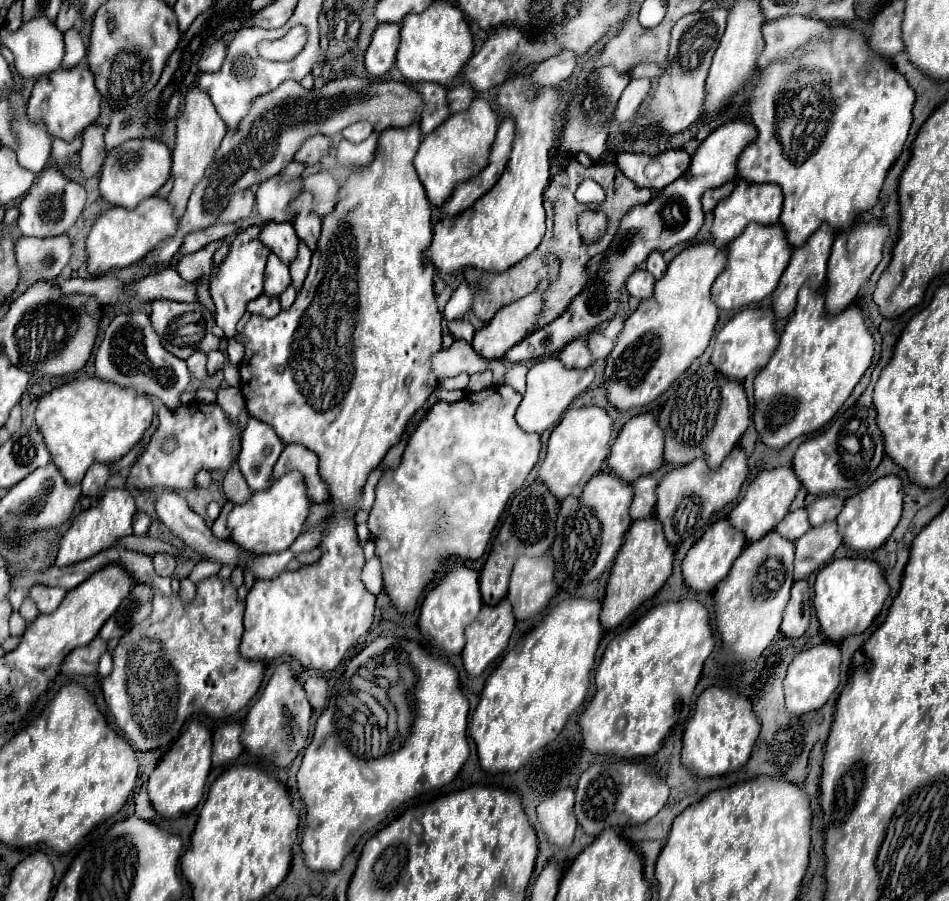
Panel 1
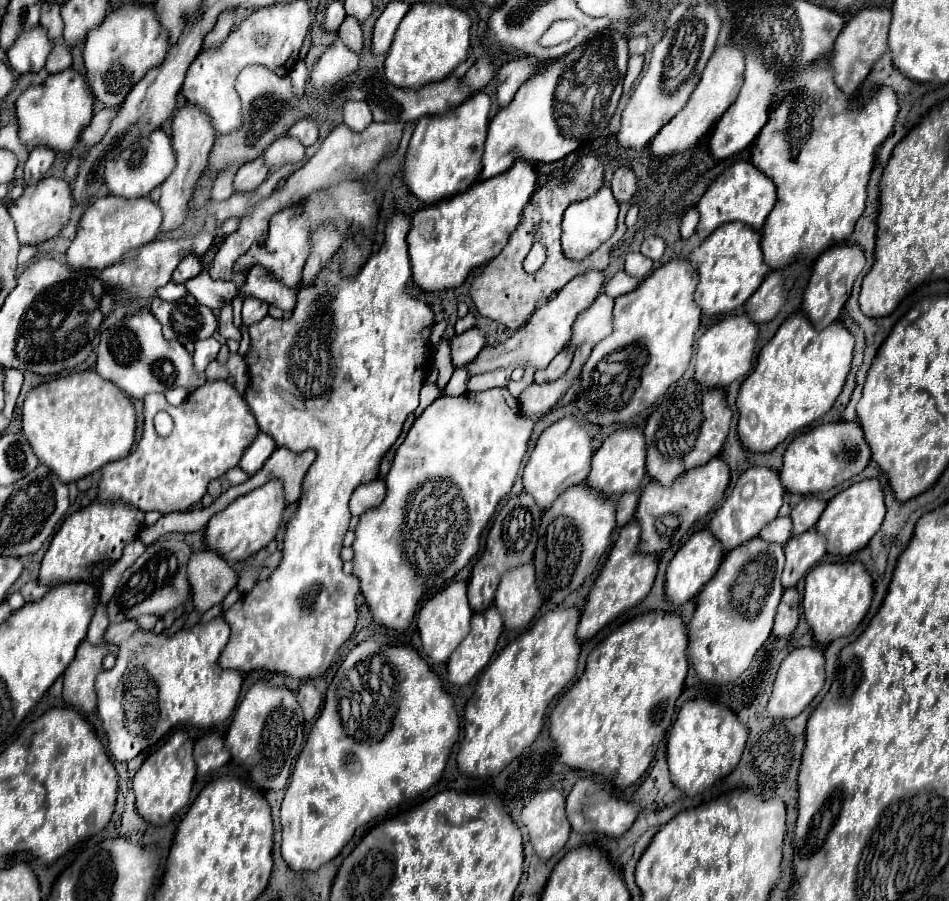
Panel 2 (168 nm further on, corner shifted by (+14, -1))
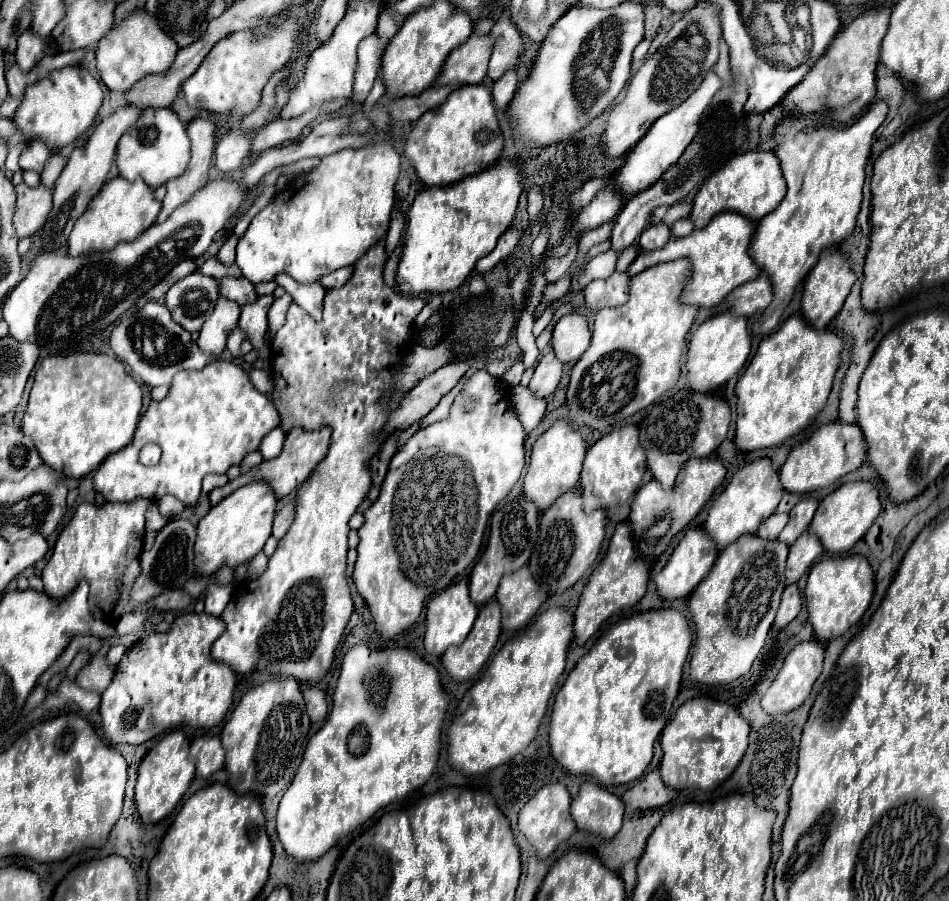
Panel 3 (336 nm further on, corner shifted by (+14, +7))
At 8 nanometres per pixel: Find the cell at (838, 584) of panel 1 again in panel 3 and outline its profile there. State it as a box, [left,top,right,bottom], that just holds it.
[806,556,874,642]

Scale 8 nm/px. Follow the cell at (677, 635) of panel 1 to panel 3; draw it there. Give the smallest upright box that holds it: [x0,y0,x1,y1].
[550,610,692,786]

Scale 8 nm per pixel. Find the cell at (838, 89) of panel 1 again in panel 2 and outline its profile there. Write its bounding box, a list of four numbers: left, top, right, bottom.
[750,62,898,268]

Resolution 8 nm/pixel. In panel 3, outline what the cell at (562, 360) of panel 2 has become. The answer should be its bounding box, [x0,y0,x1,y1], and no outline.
[530,350,562,398]

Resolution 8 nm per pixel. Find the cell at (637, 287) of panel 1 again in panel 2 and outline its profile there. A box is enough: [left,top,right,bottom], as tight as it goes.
[624,252,654,280]

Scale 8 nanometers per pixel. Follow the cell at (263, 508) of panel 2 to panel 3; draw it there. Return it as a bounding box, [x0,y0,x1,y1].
[194,482,276,576]

